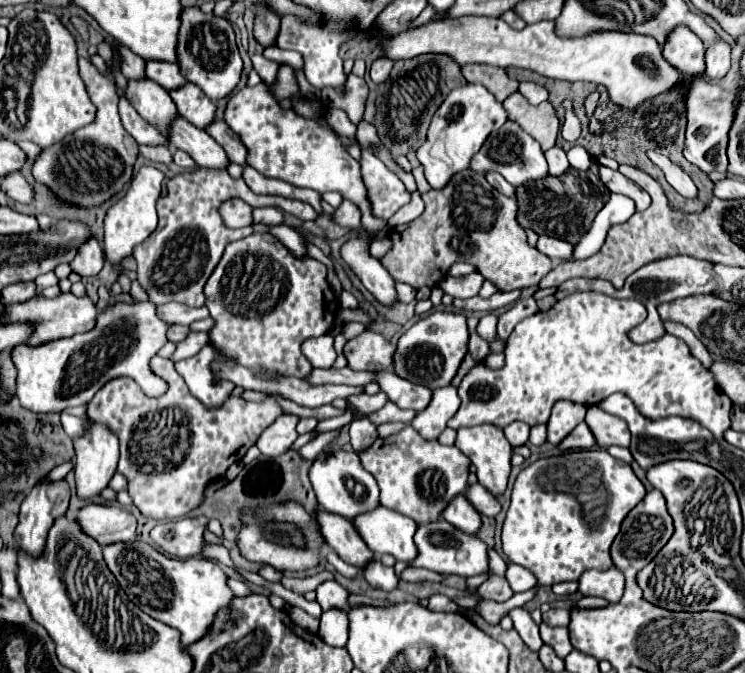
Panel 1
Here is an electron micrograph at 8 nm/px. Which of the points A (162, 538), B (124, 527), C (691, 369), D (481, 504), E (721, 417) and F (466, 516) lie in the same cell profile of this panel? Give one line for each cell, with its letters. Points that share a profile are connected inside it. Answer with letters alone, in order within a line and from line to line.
A
B
C E
D
F

